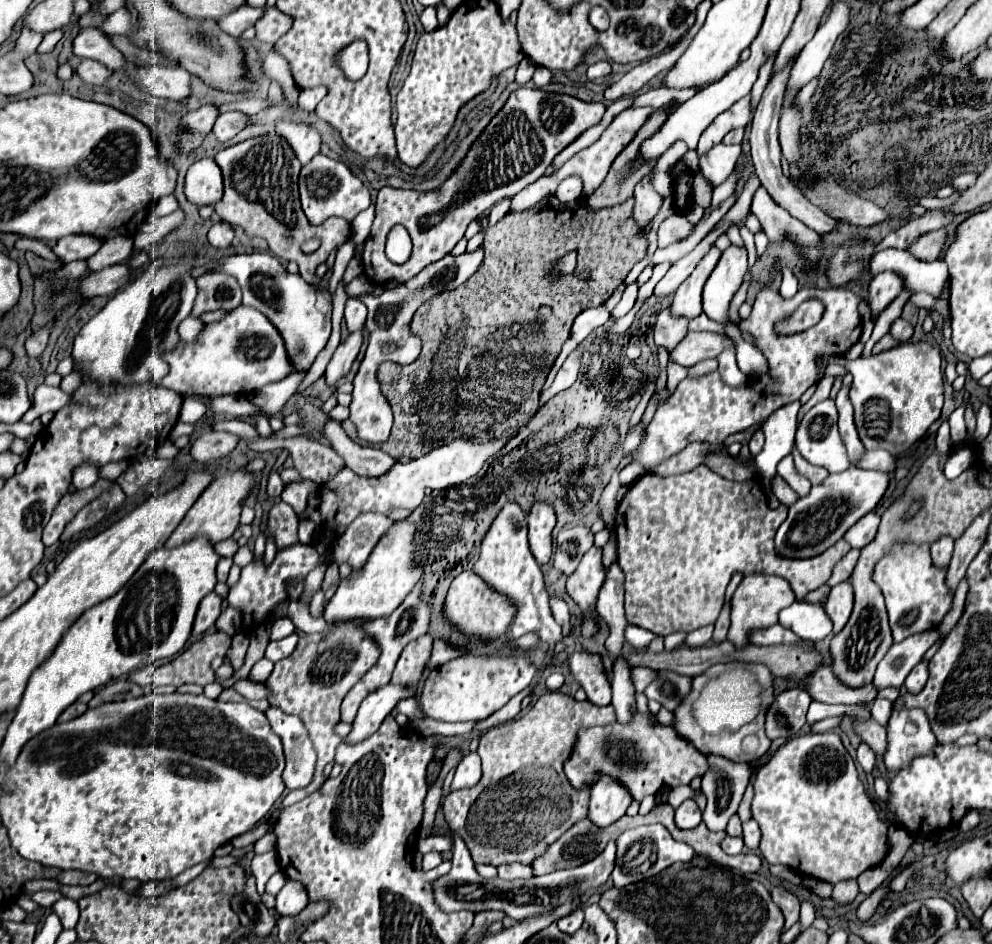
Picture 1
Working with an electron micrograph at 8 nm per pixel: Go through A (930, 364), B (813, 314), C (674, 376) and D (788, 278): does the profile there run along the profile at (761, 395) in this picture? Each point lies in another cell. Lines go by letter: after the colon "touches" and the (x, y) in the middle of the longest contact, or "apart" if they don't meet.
A: touches (834, 355)
B: touches (793, 311)
C: touches (678, 384)
D: touches (787, 297)

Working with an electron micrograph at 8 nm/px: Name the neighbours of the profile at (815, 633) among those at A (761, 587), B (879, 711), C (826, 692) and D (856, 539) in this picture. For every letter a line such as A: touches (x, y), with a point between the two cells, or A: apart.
A: touches (784, 608)
B: apart
C: apart
D: apart

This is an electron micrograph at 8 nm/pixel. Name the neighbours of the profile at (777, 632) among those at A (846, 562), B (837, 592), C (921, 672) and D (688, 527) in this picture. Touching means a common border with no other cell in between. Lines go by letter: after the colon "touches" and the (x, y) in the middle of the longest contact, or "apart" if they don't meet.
A: apart
B: apart
C: apart
D: apart

